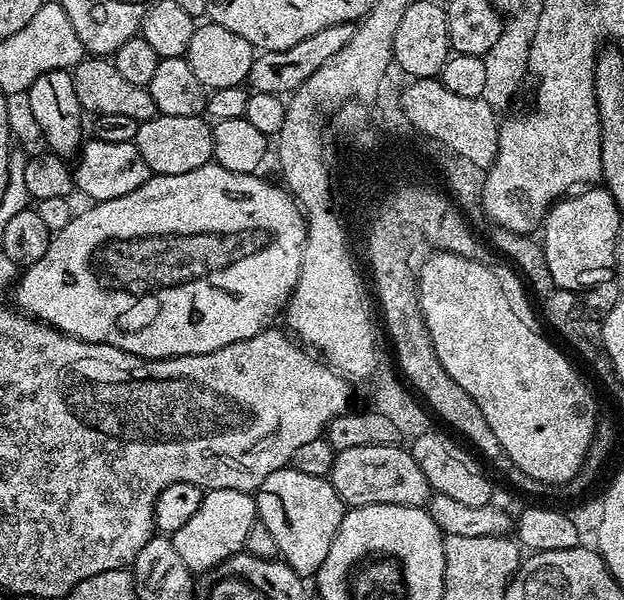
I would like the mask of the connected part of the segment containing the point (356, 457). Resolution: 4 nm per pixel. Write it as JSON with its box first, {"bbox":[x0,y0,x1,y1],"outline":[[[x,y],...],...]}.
{"bbox":[328,444,431,508],"outline":[[[372,444],[371,446],[351,446],[351,450],[337,452],[328,479],[335,486],[335,494],[349,508],[362,508],[376,504],[425,508],[429,503],[431,489],[427,474],[415,462],[408,447],[396,444]]]}

